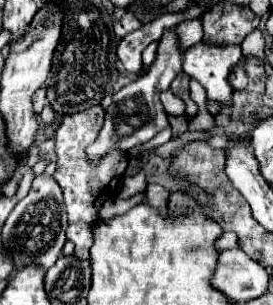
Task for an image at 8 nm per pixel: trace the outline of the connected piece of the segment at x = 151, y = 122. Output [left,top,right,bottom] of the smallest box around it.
[86,29,182,165]

